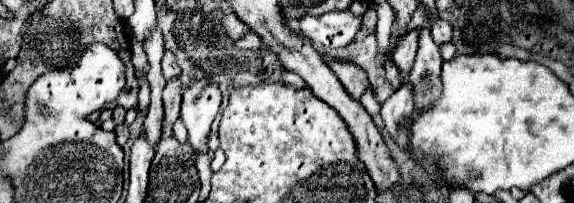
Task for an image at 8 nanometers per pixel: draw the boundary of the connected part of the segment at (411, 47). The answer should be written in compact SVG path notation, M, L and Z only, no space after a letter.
M413 29L401 37L401 41L397 43L397 47L393 51L393 61L401 69L401 73L411 71L411 67L415 63L417 49L419 49L419 31Z

